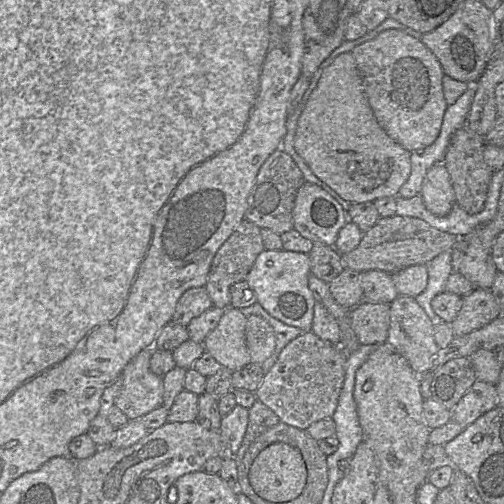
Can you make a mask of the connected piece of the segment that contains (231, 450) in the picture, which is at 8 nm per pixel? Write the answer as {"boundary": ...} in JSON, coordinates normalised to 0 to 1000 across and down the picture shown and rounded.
{"boundary":[[[472,804],[440,827],[435,859],[444,881],[444,903],[464,905],[468,911],[490,839],[492,812]]]}

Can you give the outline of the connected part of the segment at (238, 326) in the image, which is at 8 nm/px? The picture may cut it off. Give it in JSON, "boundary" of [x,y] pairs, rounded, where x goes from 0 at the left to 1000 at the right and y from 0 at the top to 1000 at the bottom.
{"boundary":[[[450,609],[431,647],[401,677],[407,698],[415,700],[442,732],[468,736],[498,720],[488,683],[488,635],[478,613]]]}

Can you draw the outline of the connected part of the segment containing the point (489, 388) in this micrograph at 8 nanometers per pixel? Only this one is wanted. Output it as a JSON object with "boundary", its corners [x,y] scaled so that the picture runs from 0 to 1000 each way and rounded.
{"boundary":[[[948,754],[895,813],[895,833],[919,849],[988,806],[984,762]]]}

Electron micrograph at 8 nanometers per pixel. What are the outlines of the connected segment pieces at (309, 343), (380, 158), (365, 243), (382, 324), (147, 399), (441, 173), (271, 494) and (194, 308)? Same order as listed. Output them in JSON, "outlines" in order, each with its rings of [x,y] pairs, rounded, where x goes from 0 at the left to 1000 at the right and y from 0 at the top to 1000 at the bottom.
{"outlines":[[[[617,655],[601,657],[560,692],[504,782],[512,796],[552,825],[556,837],[609,851],[633,833],[659,827],[681,768],[687,732],[687,698],[633,671]]],[[[696,103],[671,109],[639,143],[593,234],[583,292],[633,355],[696,403],[742,401],[760,391],[788,391],[813,345],[813,300],[782,280],[746,238]]],[[[788,425],[754,431],[734,454],[720,460],[710,488],[677,504],[681,534],[780,542],[810,528],[845,524],[873,502],[895,498],[909,478],[907,468],[869,456],[831,433]]],[[[718,597],[696,613],[698,653],[716,685],[766,681],[774,647],[774,601]]],[[[284,692],[244,732],[240,740],[240,770],[236,772],[226,806],[240,813],[256,833],[278,831],[302,813],[323,804],[321,748],[298,734],[300,692]]],[[[867,323],[849,335],[833,389],[843,411],[867,429],[887,427],[905,405],[893,349],[879,323]]],[[[552,877],[534,883],[504,911],[492,938],[504,976],[534,996],[569,996],[589,988],[609,954],[609,933],[595,895],[573,881]]],[[[407,569],[373,573],[351,597],[337,639],[371,647],[383,631],[389,631],[421,607],[421,597]]]]}

